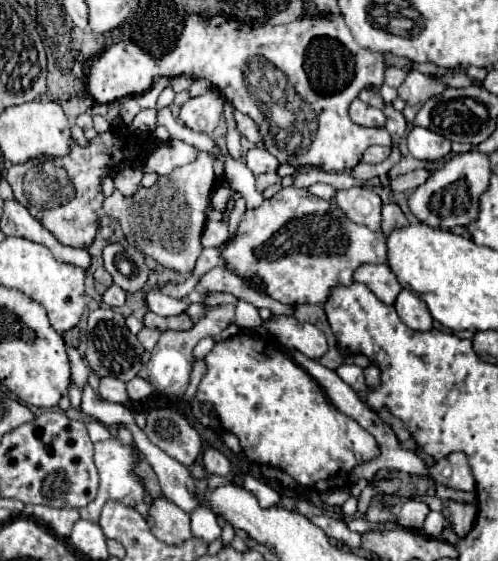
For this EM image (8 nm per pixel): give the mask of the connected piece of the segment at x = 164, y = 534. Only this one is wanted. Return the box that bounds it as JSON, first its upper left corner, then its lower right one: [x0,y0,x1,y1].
[147,496,193,544]

